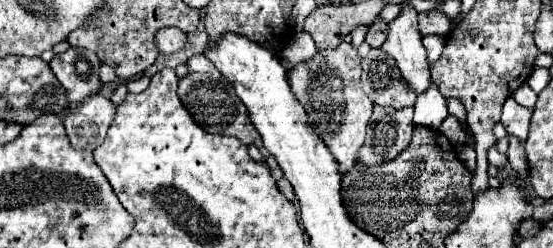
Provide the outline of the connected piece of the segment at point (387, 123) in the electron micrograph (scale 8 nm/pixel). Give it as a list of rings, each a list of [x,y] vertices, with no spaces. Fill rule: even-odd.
[[[375,105],[367,125],[365,145],[359,149],[359,161],[379,165],[395,159],[409,143],[413,133],[413,109],[391,109]]]

